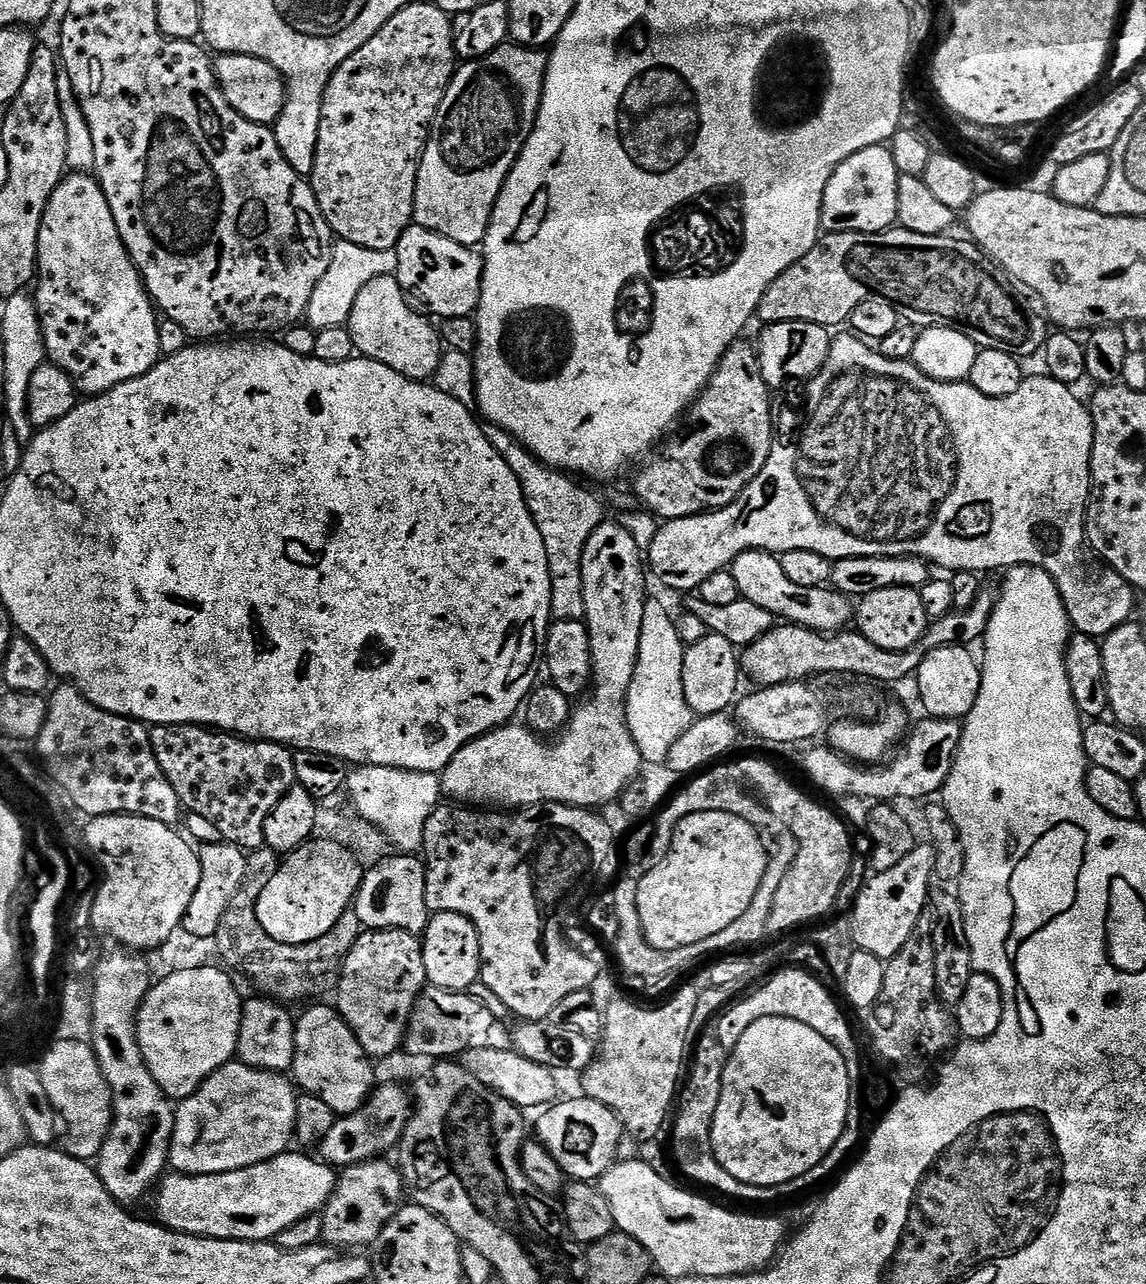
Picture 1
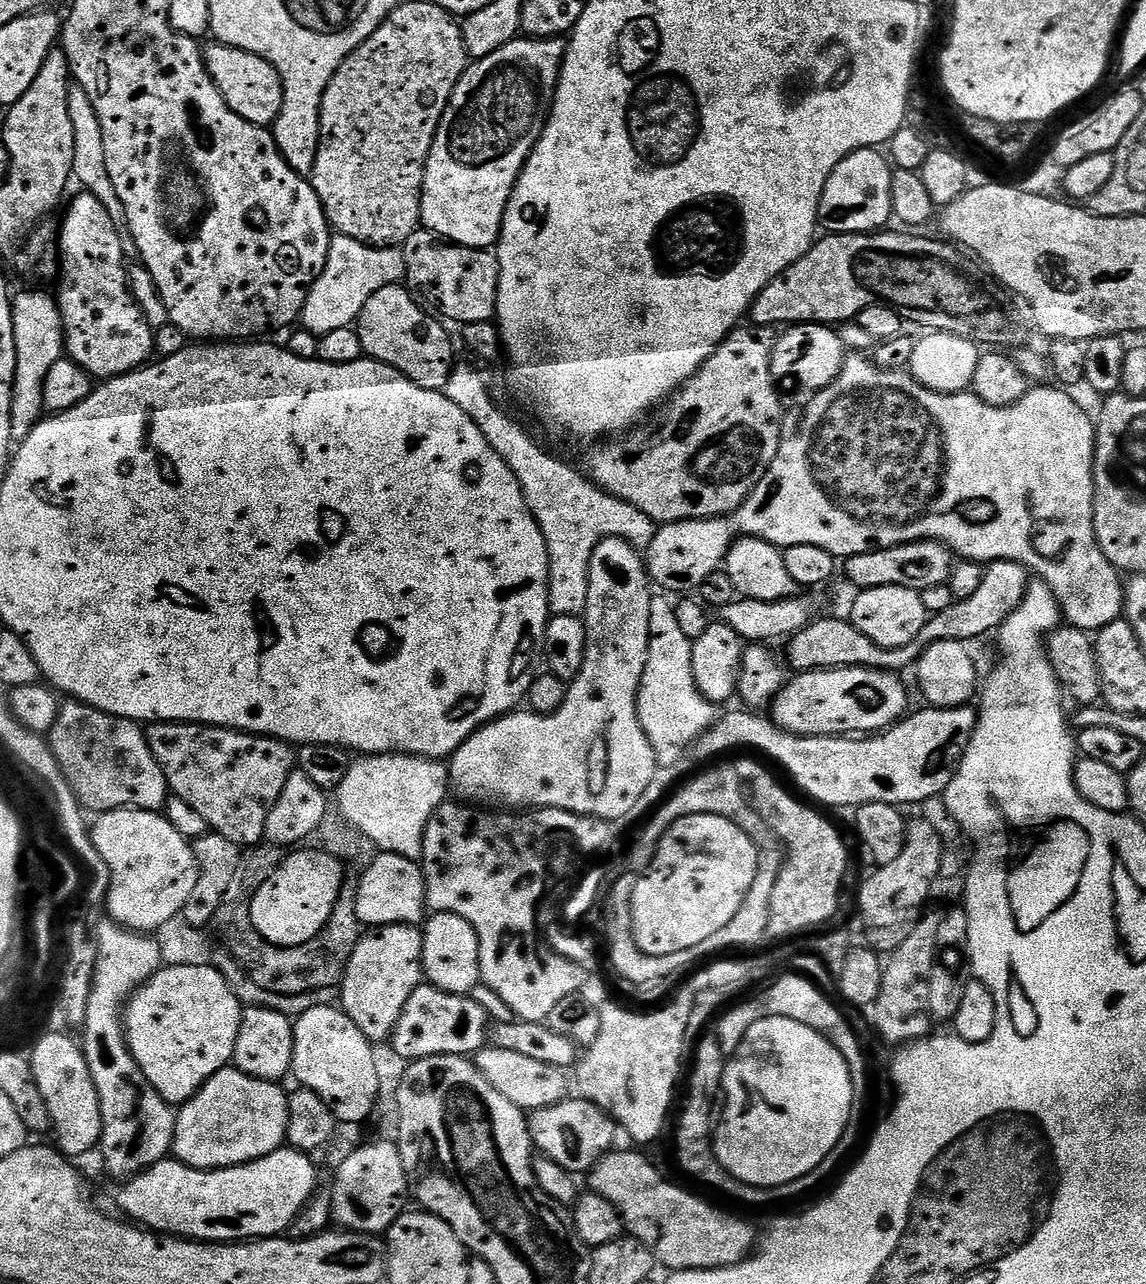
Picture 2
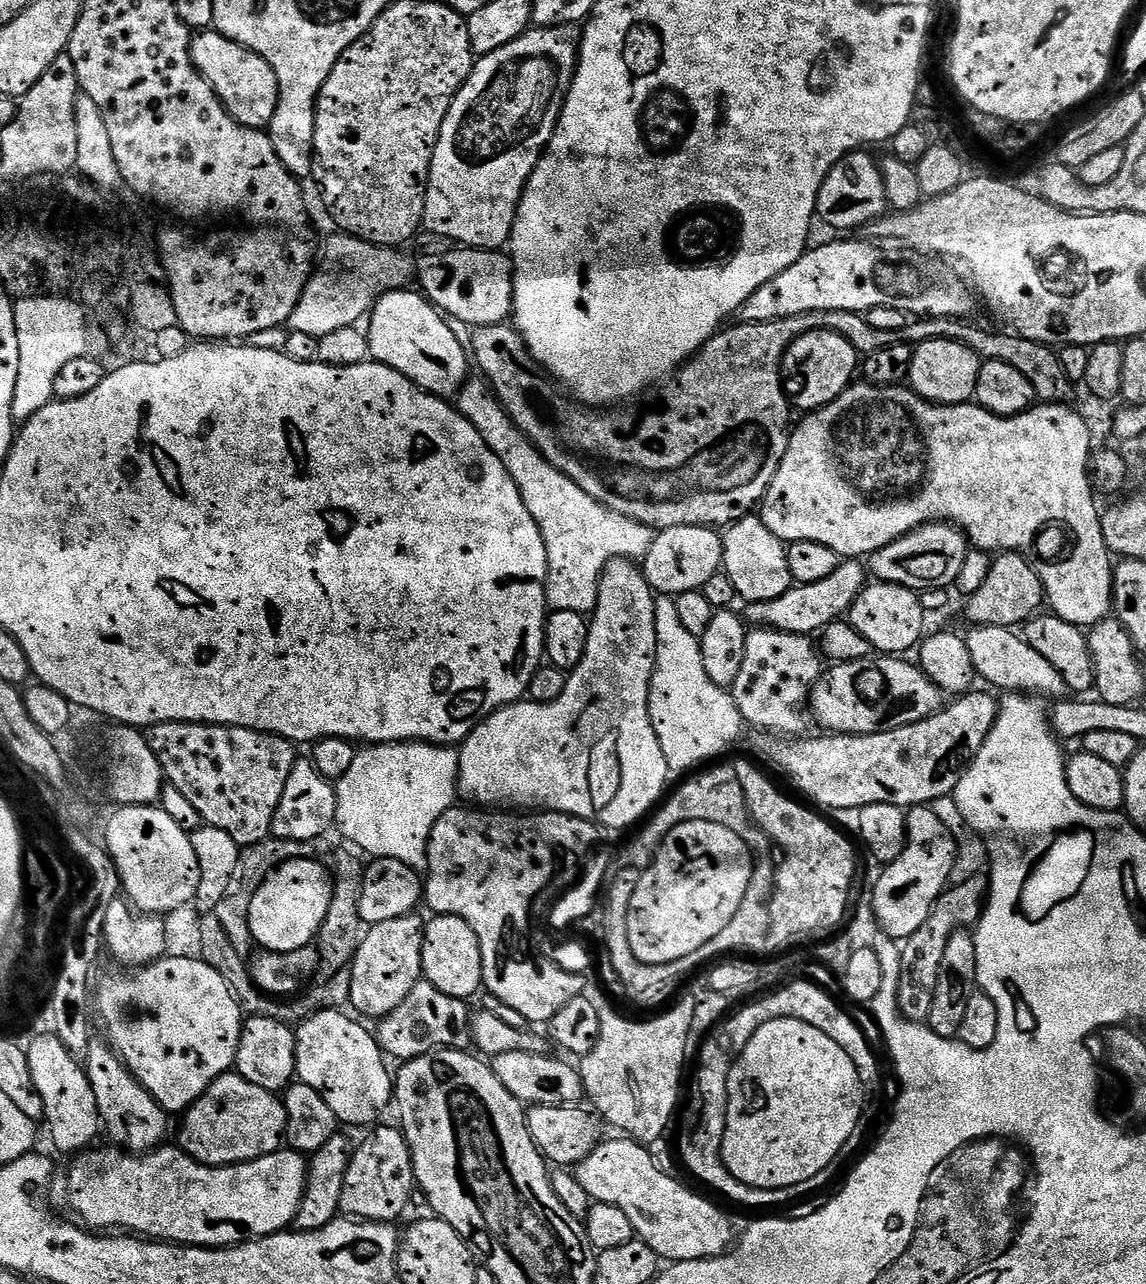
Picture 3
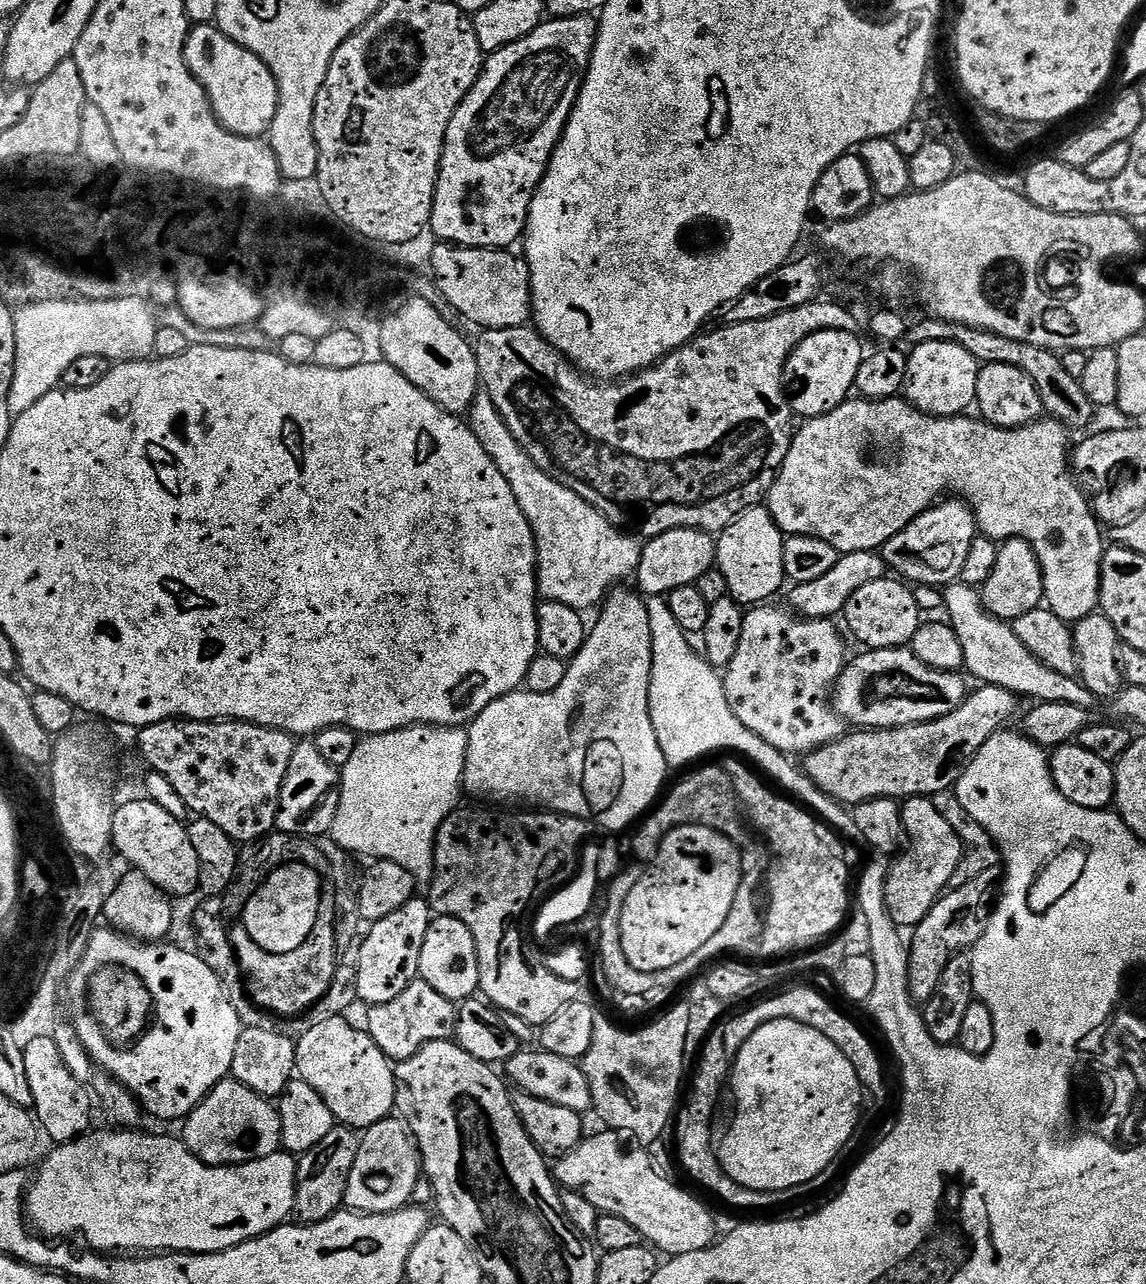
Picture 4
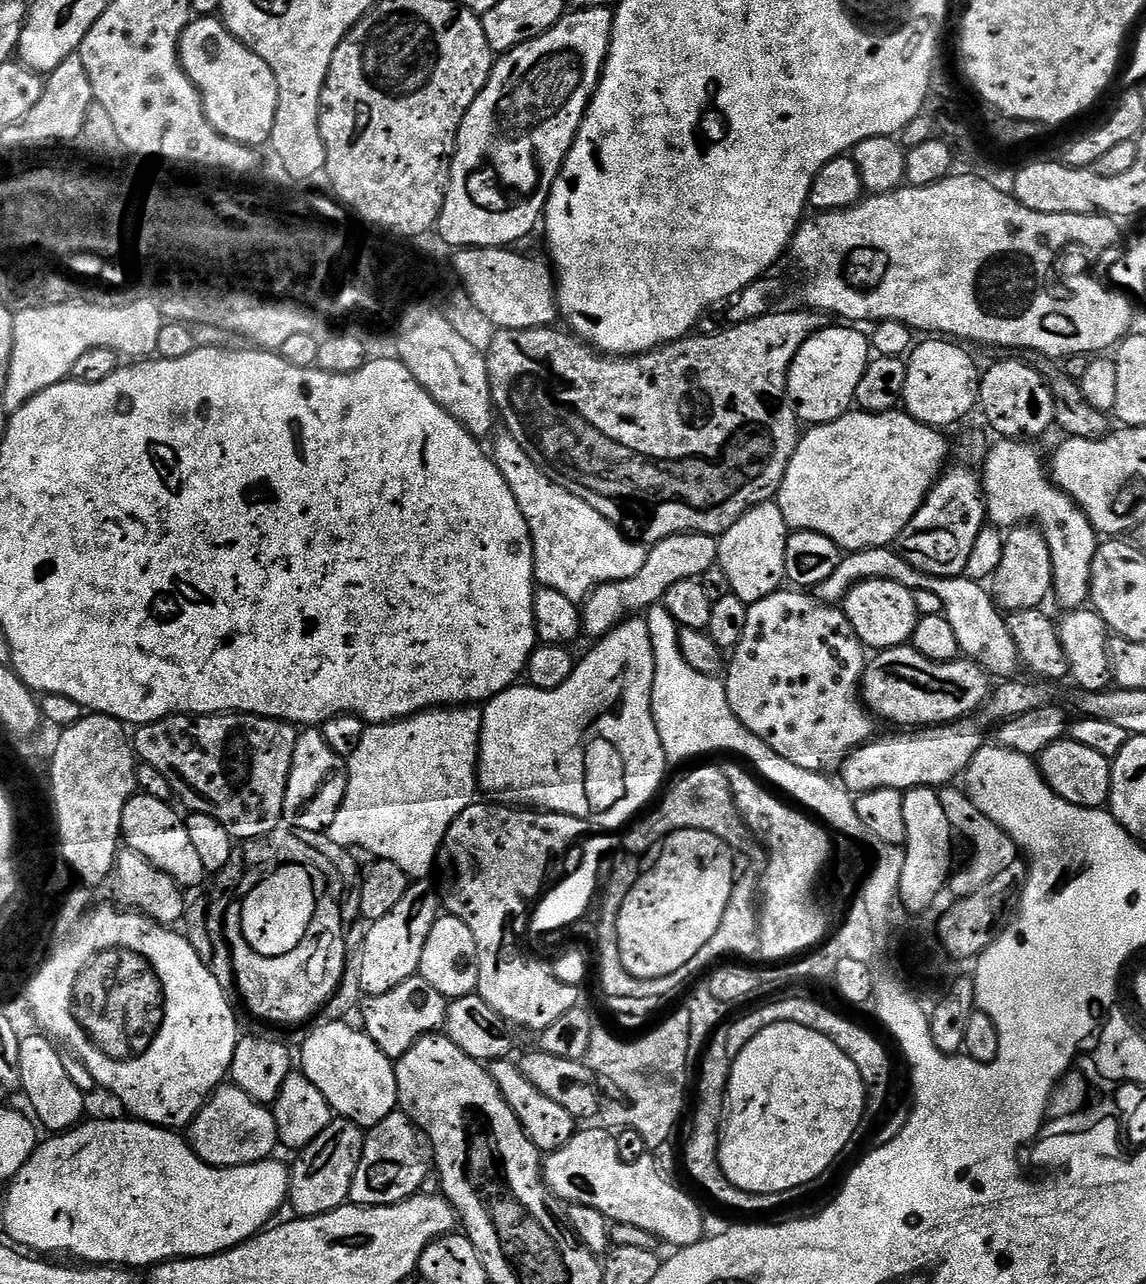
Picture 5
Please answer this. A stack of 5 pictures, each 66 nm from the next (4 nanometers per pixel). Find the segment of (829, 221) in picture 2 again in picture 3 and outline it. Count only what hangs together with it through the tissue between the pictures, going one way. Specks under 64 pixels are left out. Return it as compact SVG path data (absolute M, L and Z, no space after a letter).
M864 150L849 152L832 167L822 182L822 190L816 195L816 216L819 223L821 220L832 228L860 228L863 224L871 225L885 215L888 203L880 165L866 153Z

